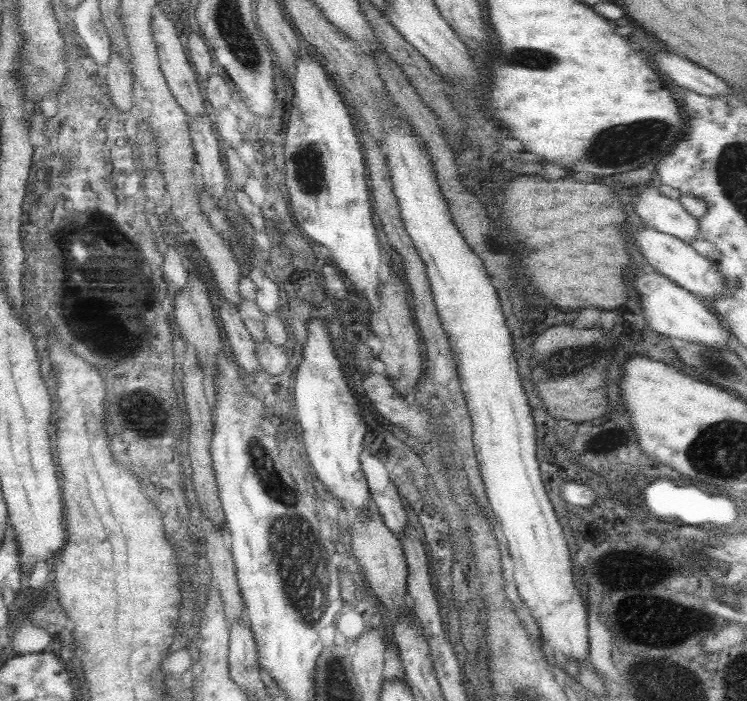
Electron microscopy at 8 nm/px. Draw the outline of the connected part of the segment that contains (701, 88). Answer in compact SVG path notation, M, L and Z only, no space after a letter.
M655 52L653 60L655 60L655 68L661 74L665 74L671 82L675 82L679 89L689 90L707 98L729 96L727 83L721 78L717 78L715 74L702 66L679 60L677 56L673 56L673 52L671 54Z

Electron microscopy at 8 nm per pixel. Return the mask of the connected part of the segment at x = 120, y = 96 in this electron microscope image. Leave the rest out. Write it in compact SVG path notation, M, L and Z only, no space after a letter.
M110 47L110 52L102 74L111 102L119 111L125 112L133 105L131 104L132 76L127 61L119 53L115 53L113 47Z

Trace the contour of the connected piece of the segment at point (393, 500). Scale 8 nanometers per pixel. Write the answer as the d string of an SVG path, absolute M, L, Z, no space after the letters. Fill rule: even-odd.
M391 480L387 482L381 494L370 495L373 508L381 518L383 524L399 539L403 536L403 528L408 526L406 519L406 505L401 500Z

